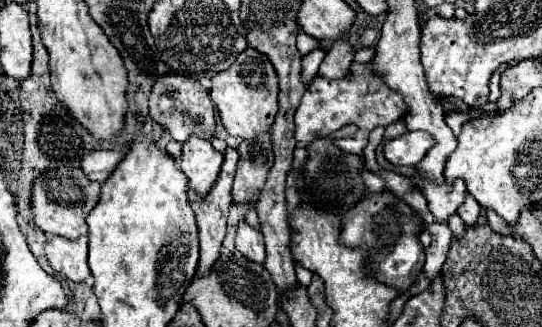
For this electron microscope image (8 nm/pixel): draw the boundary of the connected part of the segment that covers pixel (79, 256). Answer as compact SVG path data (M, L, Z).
M48 237L46 257L50 267L70 281L84 281L90 277L86 237L80 237L76 241L64 237Z

